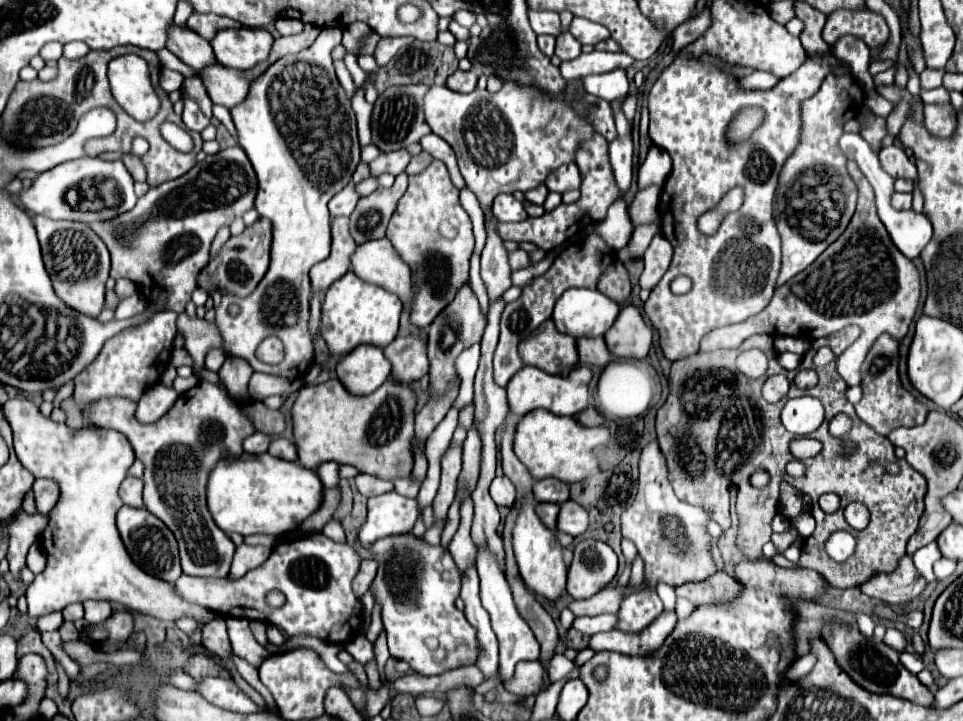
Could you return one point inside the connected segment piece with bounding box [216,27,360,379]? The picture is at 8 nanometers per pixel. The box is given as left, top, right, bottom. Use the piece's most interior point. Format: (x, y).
(297, 127)

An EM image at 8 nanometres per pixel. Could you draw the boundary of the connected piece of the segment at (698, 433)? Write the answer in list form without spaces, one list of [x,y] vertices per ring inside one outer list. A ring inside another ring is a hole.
[[[770,335],[748,337],[738,349],[732,349],[732,351],[712,351],[712,353],[698,351],[692,357],[672,363],[670,395],[668,395],[666,403],[658,409],[658,415],[656,415],[656,433],[658,433],[660,451],[664,453],[666,463],[668,463],[668,479],[672,483],[672,489],[676,491],[676,495],[682,501],[704,507],[712,515],[712,519],[726,531],[730,525],[728,489],[730,489],[730,485],[738,487],[736,509],[738,509],[738,519],[740,519],[740,549],[744,555],[748,555],[752,559],[758,559],[762,555],[762,545],[770,541],[770,535],[772,535],[770,525],[772,525],[772,519],[776,517],[776,513],[780,511],[780,507],[778,507],[780,487],[778,485],[786,477],[786,469],[784,469],[786,463],[792,459],[788,445],[794,437],[780,423],[780,411],[782,411],[786,399],[772,403],[772,405],[762,399],[764,379],[768,379],[770,375],[776,375],[776,373],[782,373],[788,379],[796,377],[796,371],[786,371],[778,365],[776,355],[774,355],[774,339]],[[754,347],[764,351],[770,361],[768,371],[762,379],[748,379],[746,375],[742,375],[736,369],[738,353],[742,353],[746,349],[754,349]],[[758,469],[764,469],[770,473],[770,477],[772,477],[770,489],[754,489],[750,485],[750,475]]]

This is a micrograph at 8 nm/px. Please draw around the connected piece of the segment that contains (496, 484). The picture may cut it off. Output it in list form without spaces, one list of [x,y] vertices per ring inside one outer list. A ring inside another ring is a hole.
[[[500,475],[490,485],[490,497],[500,507],[512,507],[514,501],[516,501],[516,487],[508,477]]]

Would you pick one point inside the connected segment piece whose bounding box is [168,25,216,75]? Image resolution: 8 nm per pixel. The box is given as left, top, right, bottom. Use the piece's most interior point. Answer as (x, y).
(197, 53)

